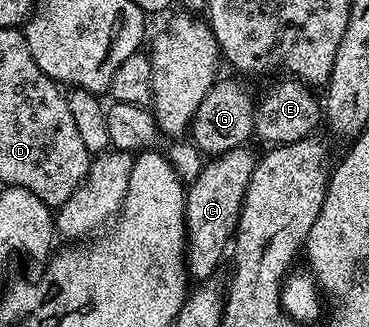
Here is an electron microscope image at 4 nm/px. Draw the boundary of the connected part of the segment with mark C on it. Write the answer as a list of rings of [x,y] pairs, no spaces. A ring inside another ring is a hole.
[[[243,146],[241,148],[233,148],[228,150],[217,158],[210,158],[205,161],[202,165],[202,169],[198,171],[197,176],[194,177],[192,183],[186,188],[186,263],[188,265],[188,272],[191,277],[195,276],[195,281],[201,282],[204,280],[209,280],[215,275],[214,267],[222,260],[222,255],[227,255],[228,245],[231,243],[232,237],[237,233],[238,230],[238,216],[242,213],[242,203],[246,197],[246,187],[248,182],[252,178],[252,170],[254,169],[256,163],[256,152],[250,149],[250,146]]]

